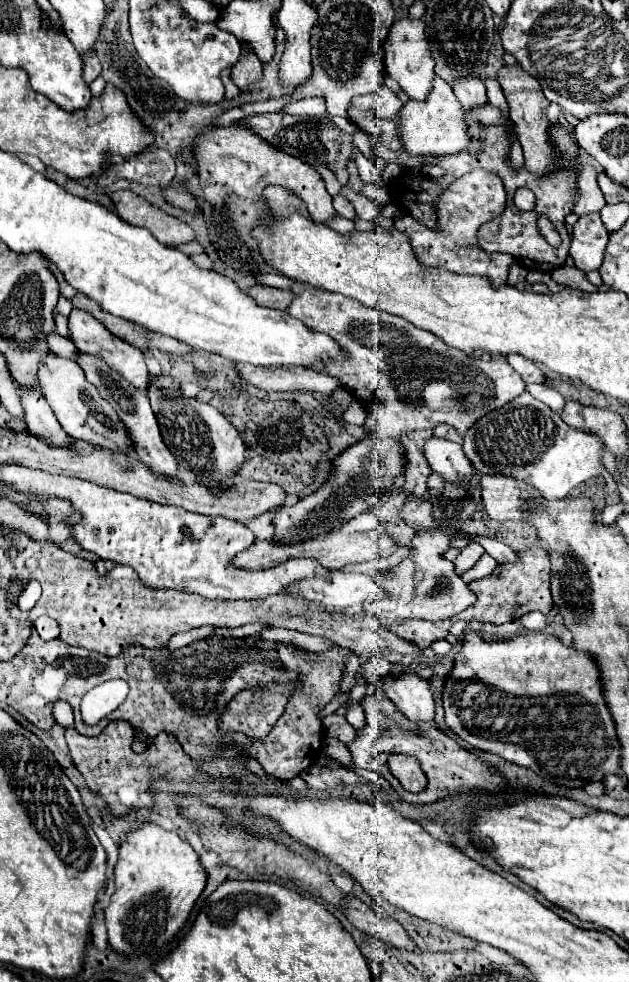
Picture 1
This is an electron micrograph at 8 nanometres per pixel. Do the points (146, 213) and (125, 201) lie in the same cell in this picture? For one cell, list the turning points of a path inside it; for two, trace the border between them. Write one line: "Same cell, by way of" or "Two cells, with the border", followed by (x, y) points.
Same cell, by way of (138, 202)

